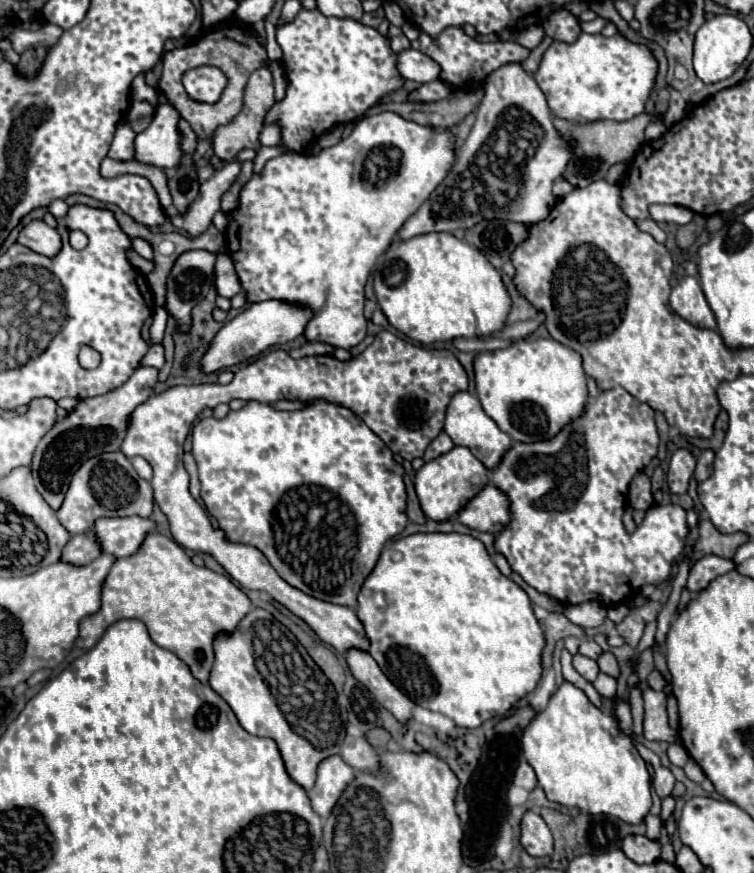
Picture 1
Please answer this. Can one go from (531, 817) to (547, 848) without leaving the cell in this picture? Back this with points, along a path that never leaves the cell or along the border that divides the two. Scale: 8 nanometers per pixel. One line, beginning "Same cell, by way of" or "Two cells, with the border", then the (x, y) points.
Same cell, by way of (541, 830)

